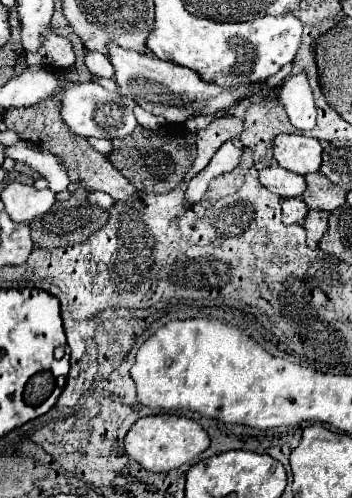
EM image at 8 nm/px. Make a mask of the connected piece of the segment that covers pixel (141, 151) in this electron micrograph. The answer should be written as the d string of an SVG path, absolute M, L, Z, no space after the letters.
M162 125L158 129L136 127L132 135L124 139L114 139L112 165L128 177L128 181L144 193L164 195L182 183L186 171L196 159L196 135L190 133L184 125Z

